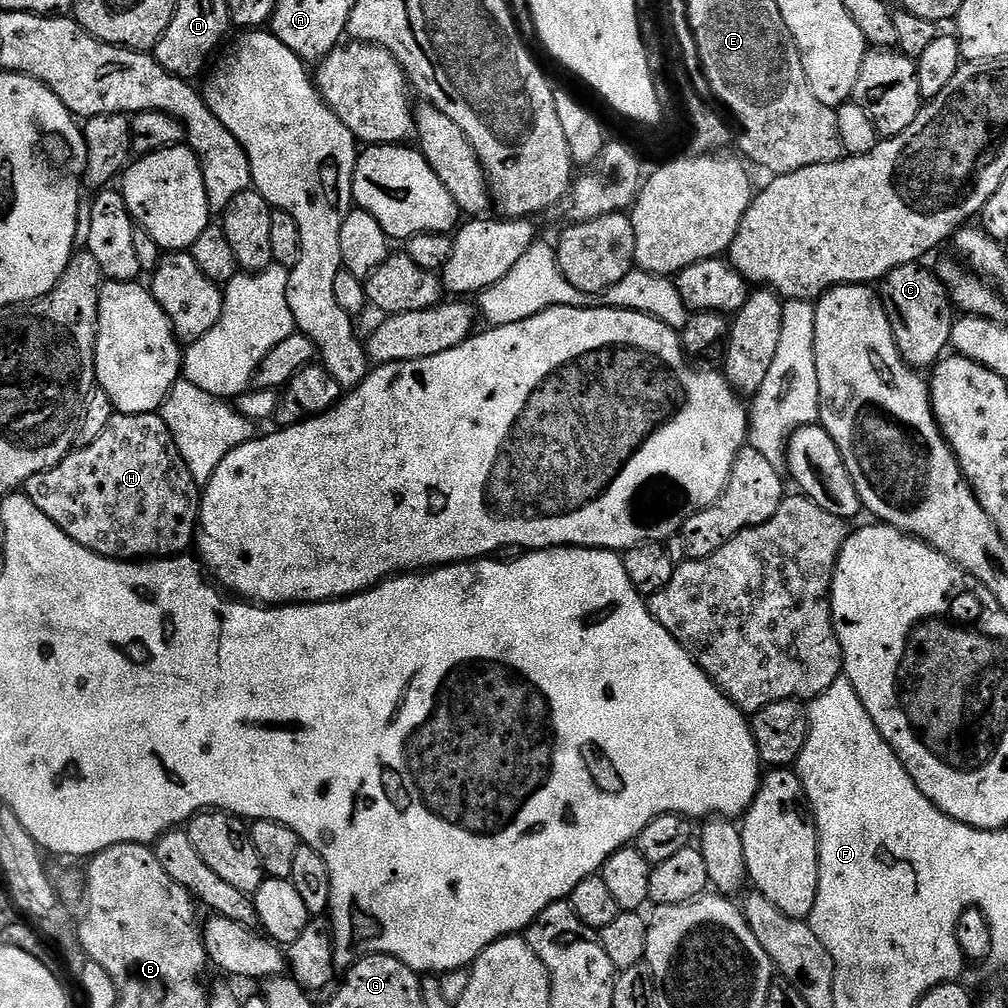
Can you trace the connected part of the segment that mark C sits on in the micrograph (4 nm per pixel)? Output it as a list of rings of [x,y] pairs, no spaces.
[[[917,262],[896,267],[887,273],[880,284],[881,300],[891,319],[899,354],[908,365],[917,370],[929,369],[941,359],[951,345],[956,321],[948,289],[933,271],[931,273],[924,266]]]

